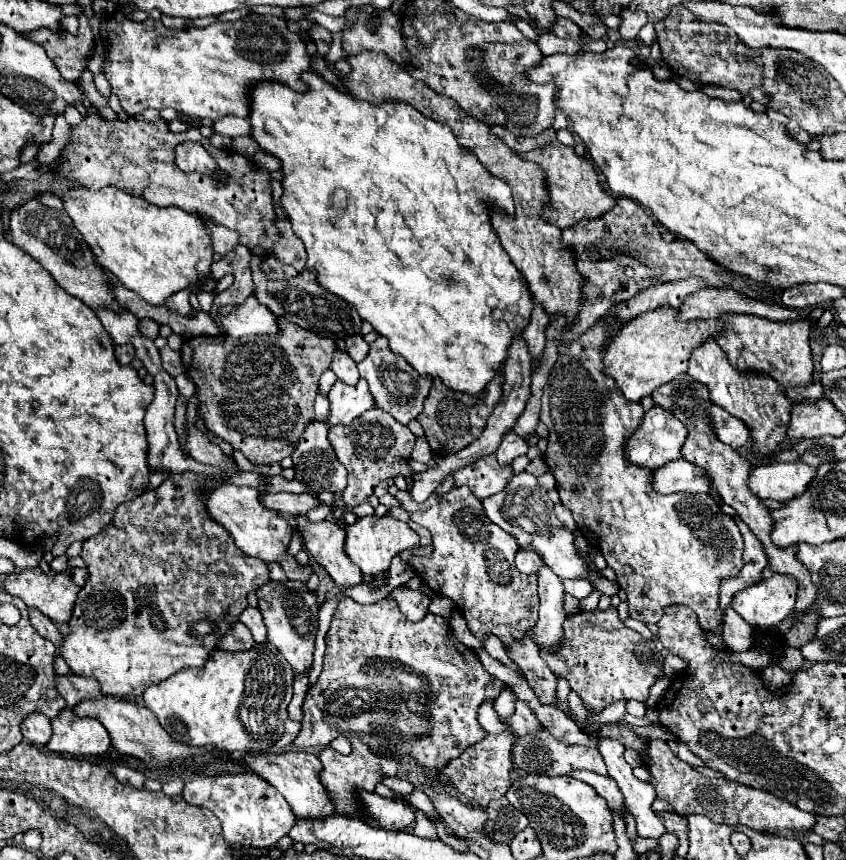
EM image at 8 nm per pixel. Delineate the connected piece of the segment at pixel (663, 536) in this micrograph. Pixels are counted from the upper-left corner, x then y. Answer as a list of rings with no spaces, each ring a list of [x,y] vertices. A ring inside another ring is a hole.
[[[555,245],[555,253],[531,253],[533,261],[527,265],[525,261],[513,261],[515,267],[525,275],[533,297],[545,309],[549,319],[553,321],[555,315],[565,317],[565,327],[555,337],[559,359],[551,369],[549,383],[543,387],[541,397],[541,421],[549,427],[549,445],[543,455],[545,463],[549,465],[551,473],[557,481],[557,491],[561,503],[573,513],[573,519],[583,535],[597,535],[587,537],[589,545],[597,547],[607,565],[615,571],[619,587],[627,593],[629,615],[645,625],[657,623],[665,613],[667,605],[681,603],[693,609],[697,615],[699,625],[705,631],[721,633],[721,609],[719,609],[719,583],[725,577],[739,575],[743,567],[743,539],[739,533],[737,523],[721,513],[721,507],[711,495],[689,495],[689,493],[675,493],[675,495],[661,495],[653,491],[653,471],[637,467],[629,463],[623,455],[627,437],[643,423],[645,411],[637,403],[629,403],[623,399],[619,387],[611,377],[603,373],[603,351],[609,337],[609,327],[603,321],[591,325],[583,335],[577,339],[565,341],[565,333],[573,325],[579,315],[581,307],[581,289],[585,279],[579,275],[575,267],[573,247],[569,245]]]

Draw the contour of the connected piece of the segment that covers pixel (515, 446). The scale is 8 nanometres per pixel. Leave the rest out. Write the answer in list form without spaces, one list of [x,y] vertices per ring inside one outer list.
[[[509,431],[509,433],[505,433],[505,439],[501,441],[495,457],[497,457],[497,461],[499,461],[501,465],[509,465],[509,463],[513,463],[515,457],[525,455],[527,449],[529,449],[527,443],[525,443],[515,431]]]

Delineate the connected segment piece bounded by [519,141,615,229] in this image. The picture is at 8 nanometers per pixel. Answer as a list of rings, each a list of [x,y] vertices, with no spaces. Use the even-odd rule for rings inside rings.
[[[553,141],[553,143],[547,143],[545,147],[533,149],[529,153],[519,153],[519,155],[525,159],[531,159],[547,173],[547,187],[549,187],[549,197],[551,197],[551,209],[545,213],[547,223],[551,223],[559,229],[567,229],[581,219],[597,219],[603,213],[613,209],[615,197],[609,195],[601,187],[599,175],[593,169],[593,165],[585,157],[575,155],[573,147]]]

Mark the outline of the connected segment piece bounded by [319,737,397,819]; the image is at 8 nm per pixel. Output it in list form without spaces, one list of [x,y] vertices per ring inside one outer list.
[[[359,737],[353,741],[353,751],[351,755],[343,757],[341,753],[333,751],[331,747],[323,747],[319,755],[323,763],[323,773],[321,773],[321,783],[325,785],[331,801],[335,803],[335,809],[339,815],[345,815],[349,819],[361,819],[363,817],[363,807],[359,801],[359,791],[375,791],[375,785],[381,783],[385,777],[395,777],[397,775],[397,763],[389,761],[385,757],[375,755],[369,745],[365,745]]]

